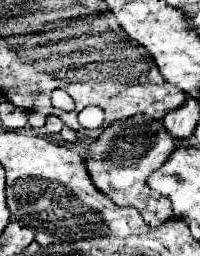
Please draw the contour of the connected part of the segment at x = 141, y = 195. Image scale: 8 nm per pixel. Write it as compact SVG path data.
M138 114L122 124L112 124L102 132L102 136L88 148L86 168L94 184L106 192L114 204L136 208L150 226L156 226L174 218L174 214L170 200L148 188L146 176L164 164L166 156L170 156L170 148L174 146L178 146L178 142L166 134L160 120L146 120Z

